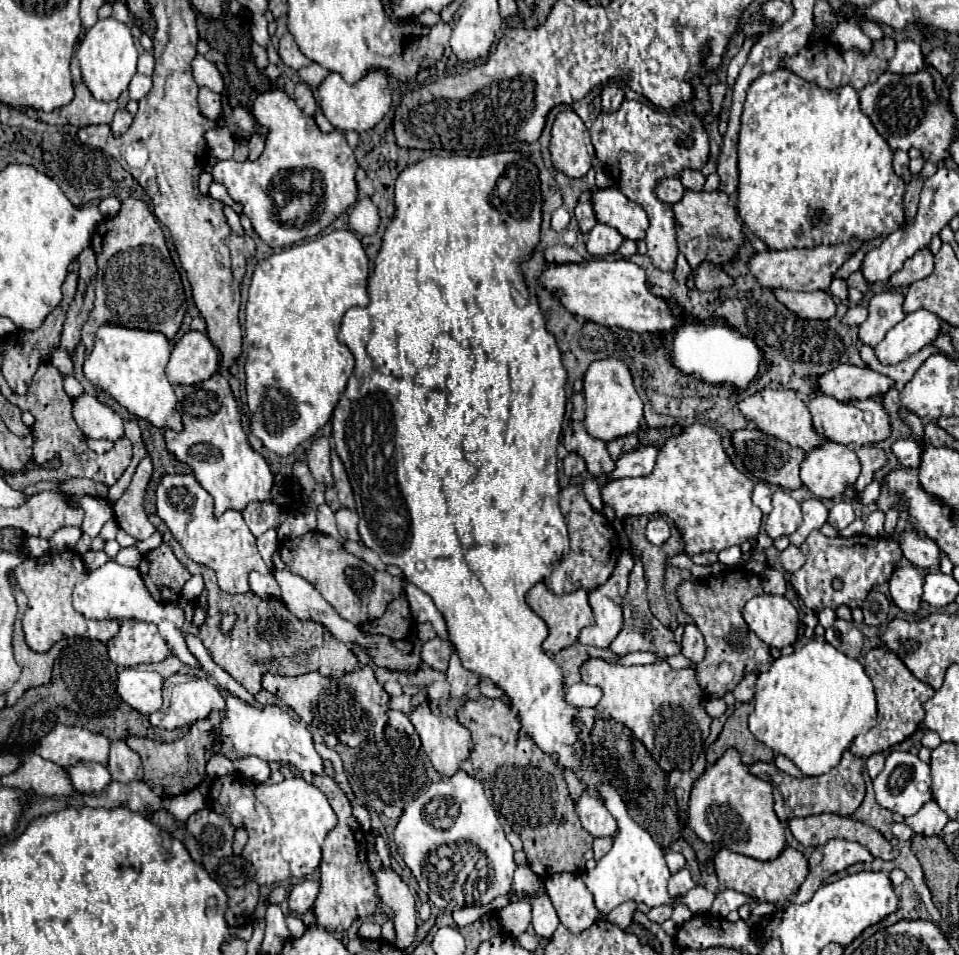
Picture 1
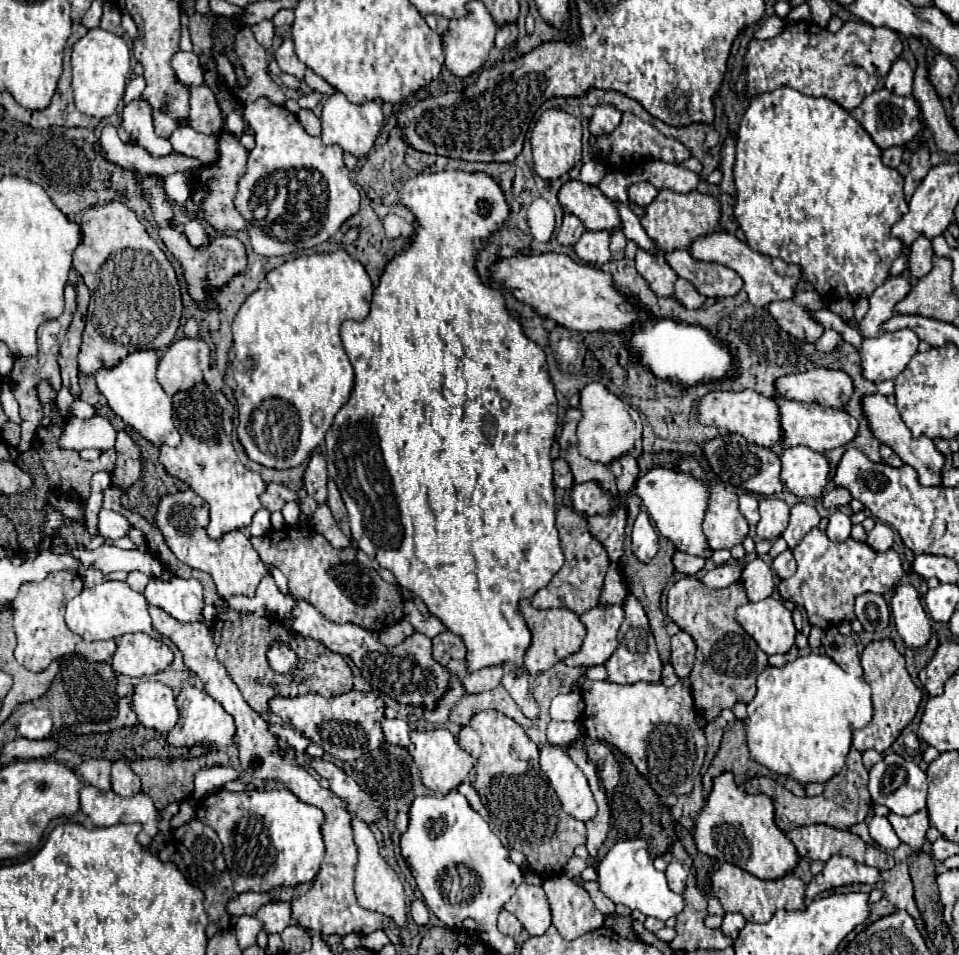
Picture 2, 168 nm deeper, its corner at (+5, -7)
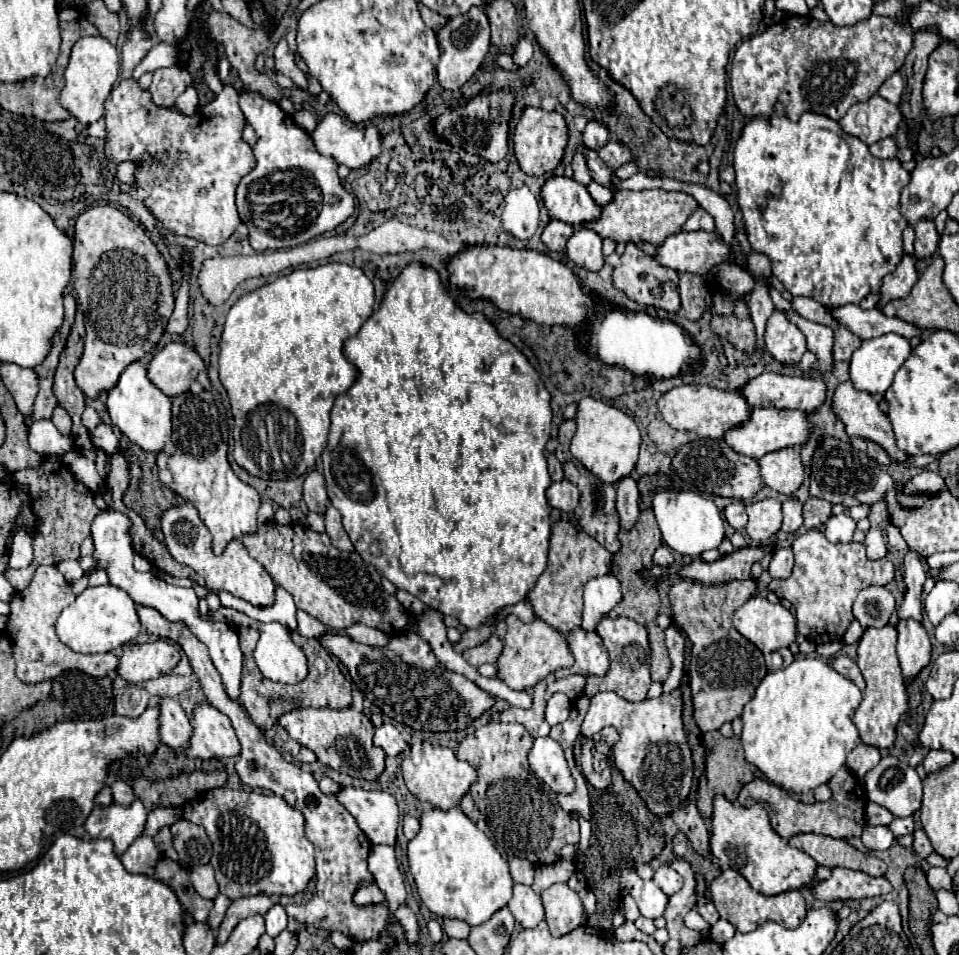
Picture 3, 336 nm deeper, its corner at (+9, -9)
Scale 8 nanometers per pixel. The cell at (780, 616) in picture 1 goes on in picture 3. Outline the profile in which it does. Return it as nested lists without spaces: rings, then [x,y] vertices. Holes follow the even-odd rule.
[[[750,597],[736,613],[734,627],[762,653],[790,647],[796,639],[796,621],[782,605],[772,605],[766,597]]]

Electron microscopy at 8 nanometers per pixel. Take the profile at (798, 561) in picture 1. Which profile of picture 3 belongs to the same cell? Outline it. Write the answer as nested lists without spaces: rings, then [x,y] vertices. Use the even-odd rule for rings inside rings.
[[[776,549],[776,551],[774,551],[774,557],[772,557],[772,561],[770,561],[768,573],[770,573],[770,577],[774,577],[774,579],[786,579],[786,577],[792,573],[792,567],[794,567],[792,549]]]

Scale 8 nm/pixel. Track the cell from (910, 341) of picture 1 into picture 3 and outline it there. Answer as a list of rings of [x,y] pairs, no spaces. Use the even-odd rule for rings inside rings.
[[[896,333],[864,339],[850,361],[850,379],[854,387],[872,395],[884,393],[910,353],[910,341]]]

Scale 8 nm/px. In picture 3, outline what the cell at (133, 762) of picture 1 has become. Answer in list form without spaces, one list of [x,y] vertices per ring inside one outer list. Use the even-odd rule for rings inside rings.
[[[122,779],[112,783],[112,795],[114,795],[114,801],[120,803],[120,805],[130,805],[134,801],[132,787],[126,781],[122,781]]]

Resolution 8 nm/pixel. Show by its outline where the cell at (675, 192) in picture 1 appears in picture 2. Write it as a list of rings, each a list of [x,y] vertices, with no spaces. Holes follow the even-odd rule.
[[[632,183],[628,187],[628,201],[636,205],[648,205],[658,195],[658,189],[650,183]]]

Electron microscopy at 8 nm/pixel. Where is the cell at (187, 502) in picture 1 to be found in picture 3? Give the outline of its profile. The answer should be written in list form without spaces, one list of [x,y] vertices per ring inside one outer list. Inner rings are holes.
[[[184,501],[182,505],[166,509],[160,523],[162,523],[162,533],[164,533],[164,543],[170,551],[170,555],[178,563],[192,567],[200,577],[204,577],[206,587],[210,591],[228,591],[234,597],[240,597],[256,607],[270,607],[274,603],[272,577],[256,559],[250,557],[250,553],[238,539],[230,541],[222,555],[214,555],[214,551],[210,547],[210,531],[202,523],[198,509],[190,501]]]

